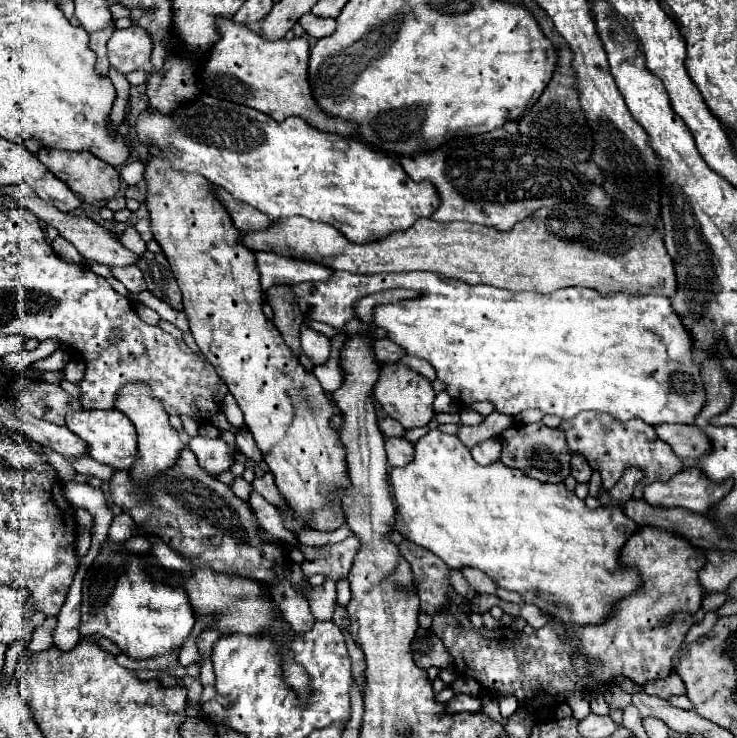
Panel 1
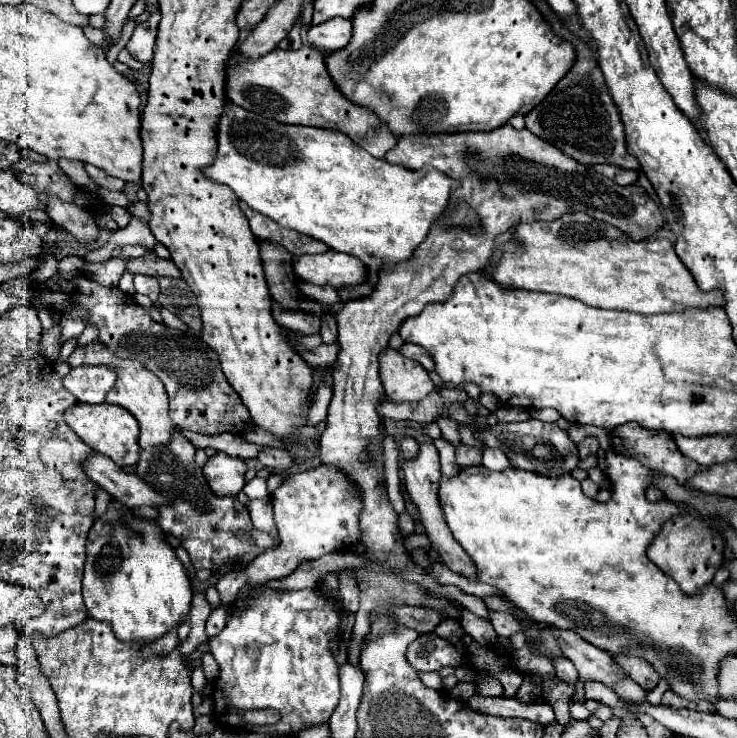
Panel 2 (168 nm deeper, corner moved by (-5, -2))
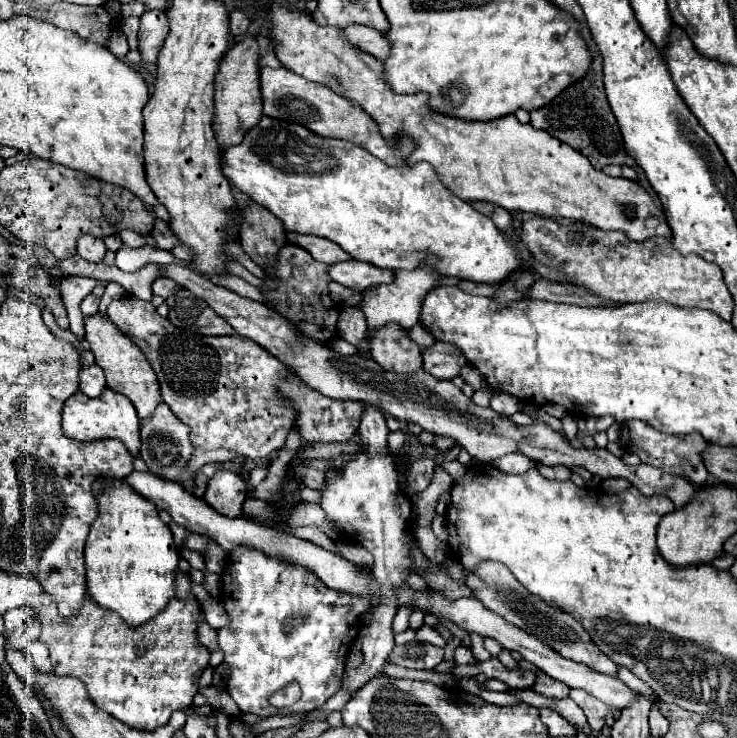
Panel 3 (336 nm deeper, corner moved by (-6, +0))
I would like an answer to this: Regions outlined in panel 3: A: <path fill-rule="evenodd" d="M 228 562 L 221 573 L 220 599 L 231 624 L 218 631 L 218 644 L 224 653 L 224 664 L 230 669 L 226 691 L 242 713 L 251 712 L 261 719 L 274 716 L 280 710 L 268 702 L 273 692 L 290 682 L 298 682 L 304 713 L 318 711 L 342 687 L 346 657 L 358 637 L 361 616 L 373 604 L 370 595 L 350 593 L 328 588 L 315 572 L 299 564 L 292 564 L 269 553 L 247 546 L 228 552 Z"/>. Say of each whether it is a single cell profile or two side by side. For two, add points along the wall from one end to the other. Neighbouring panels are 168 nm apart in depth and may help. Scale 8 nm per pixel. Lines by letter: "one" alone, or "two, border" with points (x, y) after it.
A: one

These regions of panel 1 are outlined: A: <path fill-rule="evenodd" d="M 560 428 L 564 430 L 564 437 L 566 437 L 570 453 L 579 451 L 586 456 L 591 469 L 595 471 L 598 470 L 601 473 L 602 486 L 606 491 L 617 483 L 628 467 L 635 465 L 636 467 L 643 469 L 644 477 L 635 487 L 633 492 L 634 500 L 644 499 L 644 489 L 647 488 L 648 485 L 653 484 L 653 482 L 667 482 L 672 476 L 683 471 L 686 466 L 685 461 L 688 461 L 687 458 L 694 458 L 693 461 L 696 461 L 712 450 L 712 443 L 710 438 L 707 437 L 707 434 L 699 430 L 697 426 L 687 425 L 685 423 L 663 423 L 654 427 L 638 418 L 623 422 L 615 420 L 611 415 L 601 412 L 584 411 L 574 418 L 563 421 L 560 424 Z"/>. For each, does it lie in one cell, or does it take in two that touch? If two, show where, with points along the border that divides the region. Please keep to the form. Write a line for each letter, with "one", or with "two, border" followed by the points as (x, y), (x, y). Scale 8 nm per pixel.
A: two, border (655, 427), (654, 432), (670, 446), (676, 455), (685, 460)

